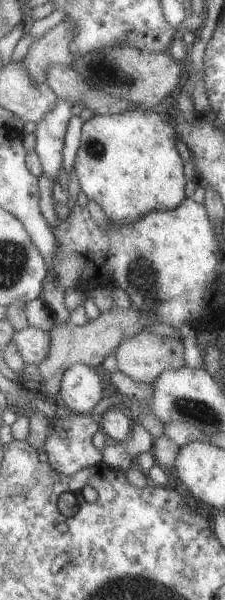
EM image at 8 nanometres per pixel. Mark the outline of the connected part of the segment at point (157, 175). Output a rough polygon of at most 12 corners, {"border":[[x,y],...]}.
{"border":[[169,120],[81,125],[73,170],[113,225],[184,200]]}

